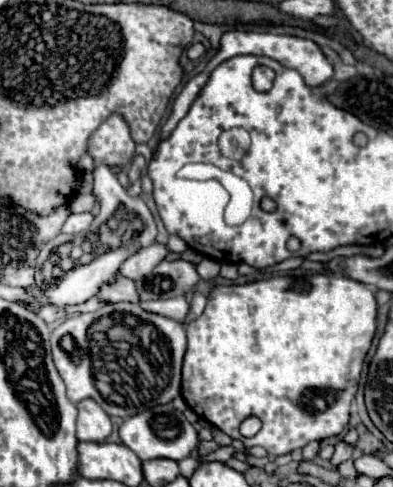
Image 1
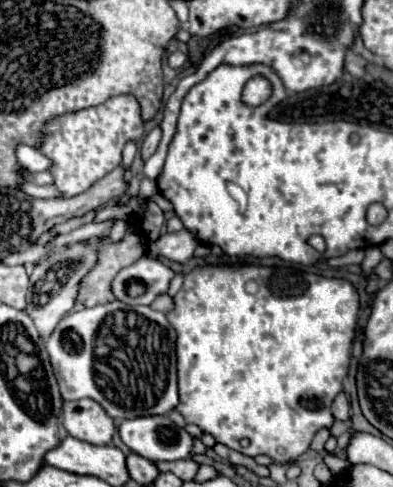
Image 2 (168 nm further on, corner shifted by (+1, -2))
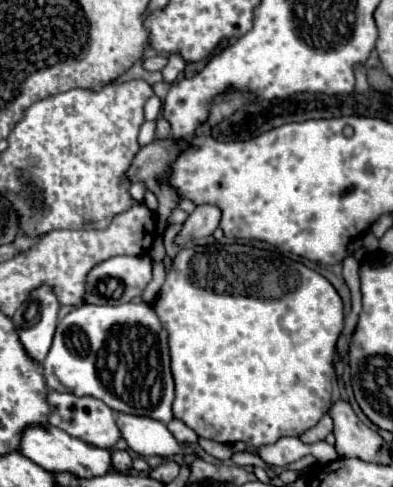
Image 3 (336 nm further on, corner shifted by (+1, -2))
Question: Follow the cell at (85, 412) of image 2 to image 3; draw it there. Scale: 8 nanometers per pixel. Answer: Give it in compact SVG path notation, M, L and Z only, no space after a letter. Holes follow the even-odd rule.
M49 391L49 405L51 405L51 417L49 417L49 423L53 427L59 427L63 431L67 431L69 435L73 437L79 437L91 445L97 445L97 447L105 447L105 449L111 449L121 433L115 425L115 415L113 411L101 401L101 399L93 399L93 397L75 397L71 393L57 393L57 391Z

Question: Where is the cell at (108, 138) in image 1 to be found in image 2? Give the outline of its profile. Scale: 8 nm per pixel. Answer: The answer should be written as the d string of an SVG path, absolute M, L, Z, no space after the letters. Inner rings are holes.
M117 95L101 105L87 107L81 111L67 111L47 119L41 127L41 147L39 151L51 161L49 173L53 177L55 189L63 199L81 195L95 181L103 179L109 171L121 165L121 151L127 141L137 141L143 137L145 123L141 117L141 107L135 95Z

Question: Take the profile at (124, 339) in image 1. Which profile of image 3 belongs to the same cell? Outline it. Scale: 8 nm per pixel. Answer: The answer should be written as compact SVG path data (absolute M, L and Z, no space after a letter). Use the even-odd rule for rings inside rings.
M123 303L123 305L81 305L57 323L53 345L43 361L47 385L53 391L73 393L77 397L95 397L107 403L117 413L145 415L163 423L173 419L173 375L167 331L163 329L155 309L149 303Z

